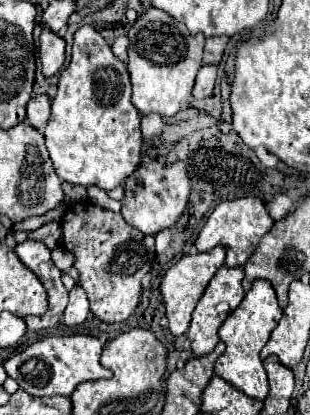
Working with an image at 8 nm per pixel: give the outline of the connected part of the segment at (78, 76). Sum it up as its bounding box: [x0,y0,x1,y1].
[44,25,142,191]

